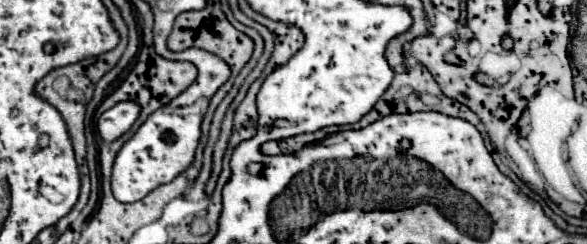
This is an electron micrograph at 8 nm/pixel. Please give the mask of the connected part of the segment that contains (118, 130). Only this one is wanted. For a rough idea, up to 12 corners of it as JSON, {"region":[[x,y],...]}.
{"region":[[120,102],[98,120],[106,142],[120,138],[138,118],[136,102]]}

